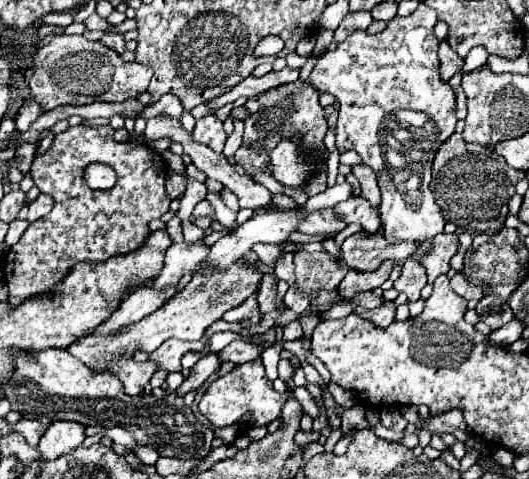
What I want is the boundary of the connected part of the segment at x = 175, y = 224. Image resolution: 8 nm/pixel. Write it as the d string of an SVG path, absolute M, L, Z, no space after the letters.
M173 217L167 221L167 231L169 237L173 239L173 247L165 255L165 267L161 275L155 279L155 287L167 287L169 283L175 283L181 279L185 271L193 271L201 259L205 259L205 253L209 253L209 247L203 245L203 241L197 241L193 245L185 243L183 233L181 233L181 221L179 217Z

